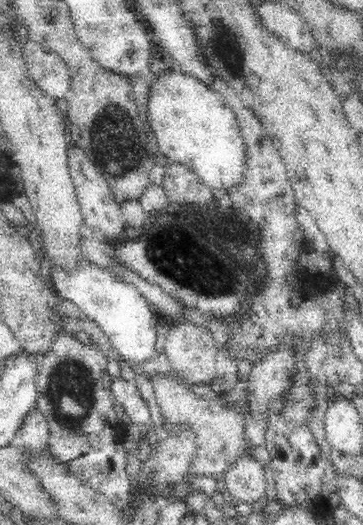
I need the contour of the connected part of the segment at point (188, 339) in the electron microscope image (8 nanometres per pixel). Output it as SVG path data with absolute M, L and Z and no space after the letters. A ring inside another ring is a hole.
M179 323L171 325L166 334L162 357L167 358L175 374L194 384L210 384L219 376L217 354L219 347L213 340L213 334L206 327L196 326L193 323Z

